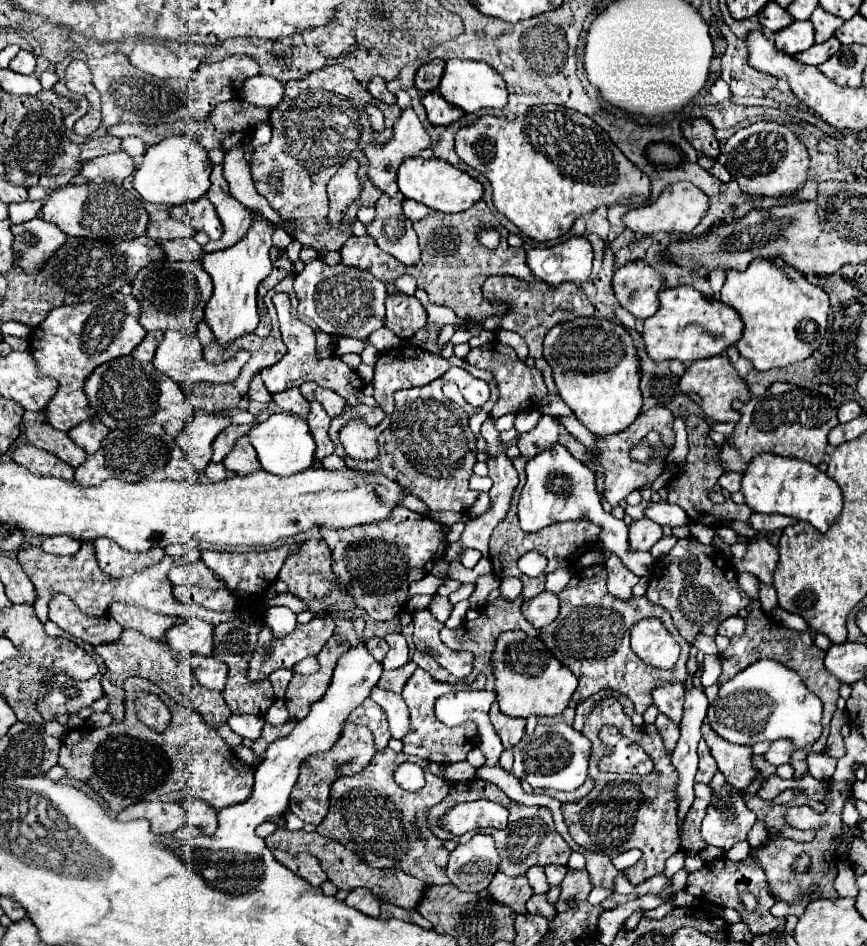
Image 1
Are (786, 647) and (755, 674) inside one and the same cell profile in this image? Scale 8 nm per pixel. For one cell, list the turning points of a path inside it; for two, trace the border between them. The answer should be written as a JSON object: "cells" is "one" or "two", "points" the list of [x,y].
{"cells":"two","points":[[720,684],[726,683],[734,675],[753,665],[761,658],[775,659],[785,664],[788,669],[796,671],[804,683]]}

